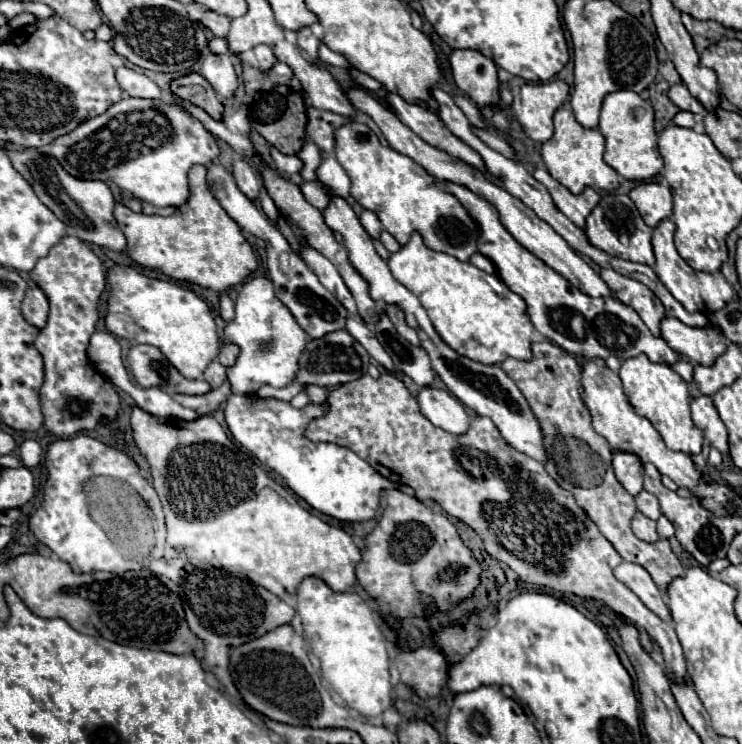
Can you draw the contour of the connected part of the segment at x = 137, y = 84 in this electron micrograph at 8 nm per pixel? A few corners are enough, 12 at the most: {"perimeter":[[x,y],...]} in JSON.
{"perimeter":[[116,69],[120,87],[130,97],[160,99],[160,87],[144,73]]}

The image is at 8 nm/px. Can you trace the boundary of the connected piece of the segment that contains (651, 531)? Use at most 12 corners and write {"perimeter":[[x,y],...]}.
{"perimeter":[[640,515],[632,519],[632,531],[638,539],[656,541],[656,521]]}

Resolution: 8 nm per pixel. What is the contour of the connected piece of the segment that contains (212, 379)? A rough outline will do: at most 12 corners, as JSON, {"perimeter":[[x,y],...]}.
{"perimeter":[[220,361],[206,367],[204,379],[212,389],[226,379],[226,369]]}

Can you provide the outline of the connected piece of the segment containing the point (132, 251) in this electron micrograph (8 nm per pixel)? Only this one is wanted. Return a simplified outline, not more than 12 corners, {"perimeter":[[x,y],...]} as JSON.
{"perimeter":[[206,167],[170,217],[114,217],[138,265],[220,293],[258,267]]}

